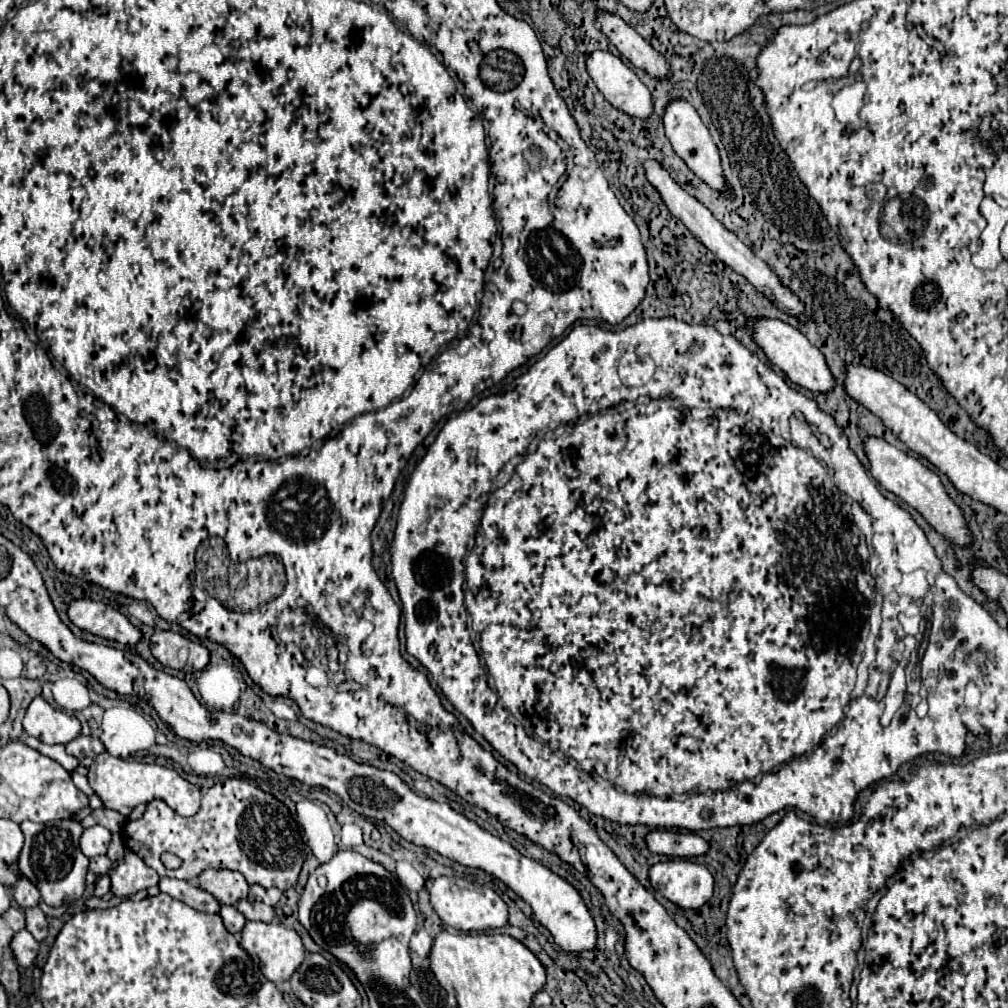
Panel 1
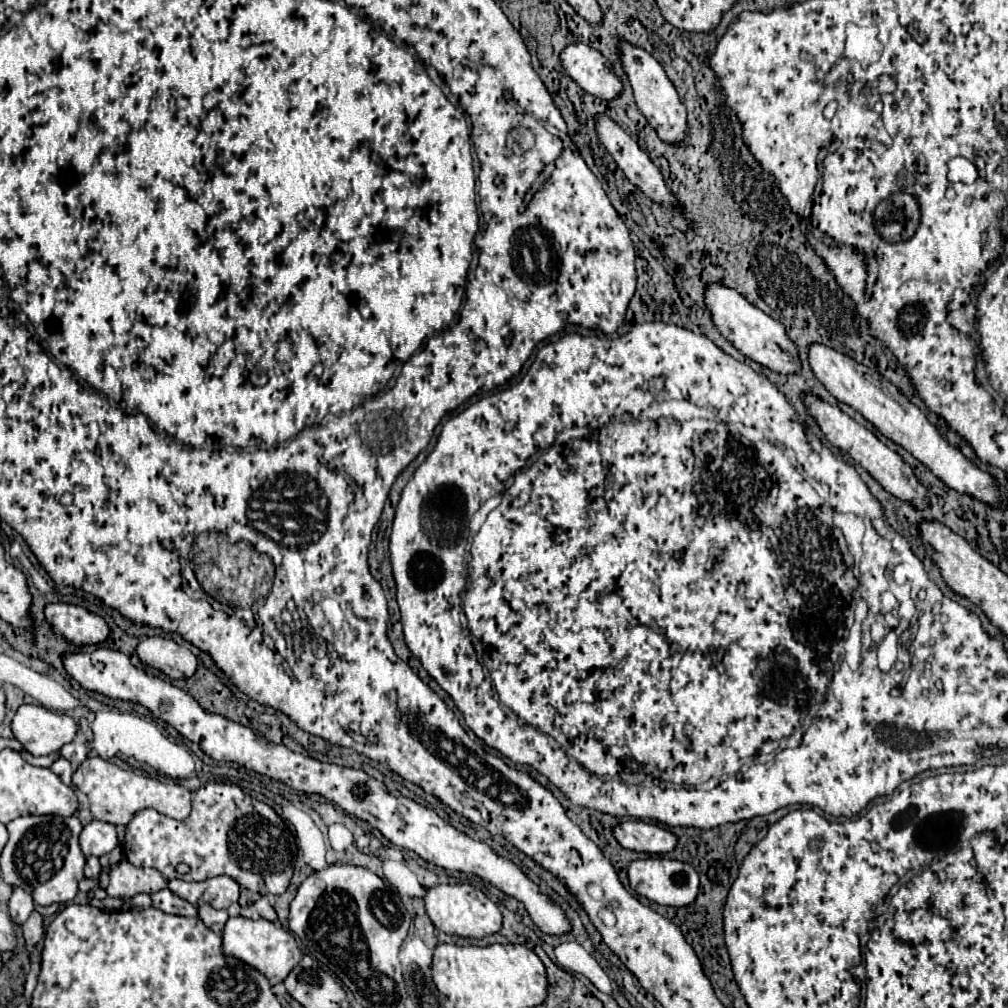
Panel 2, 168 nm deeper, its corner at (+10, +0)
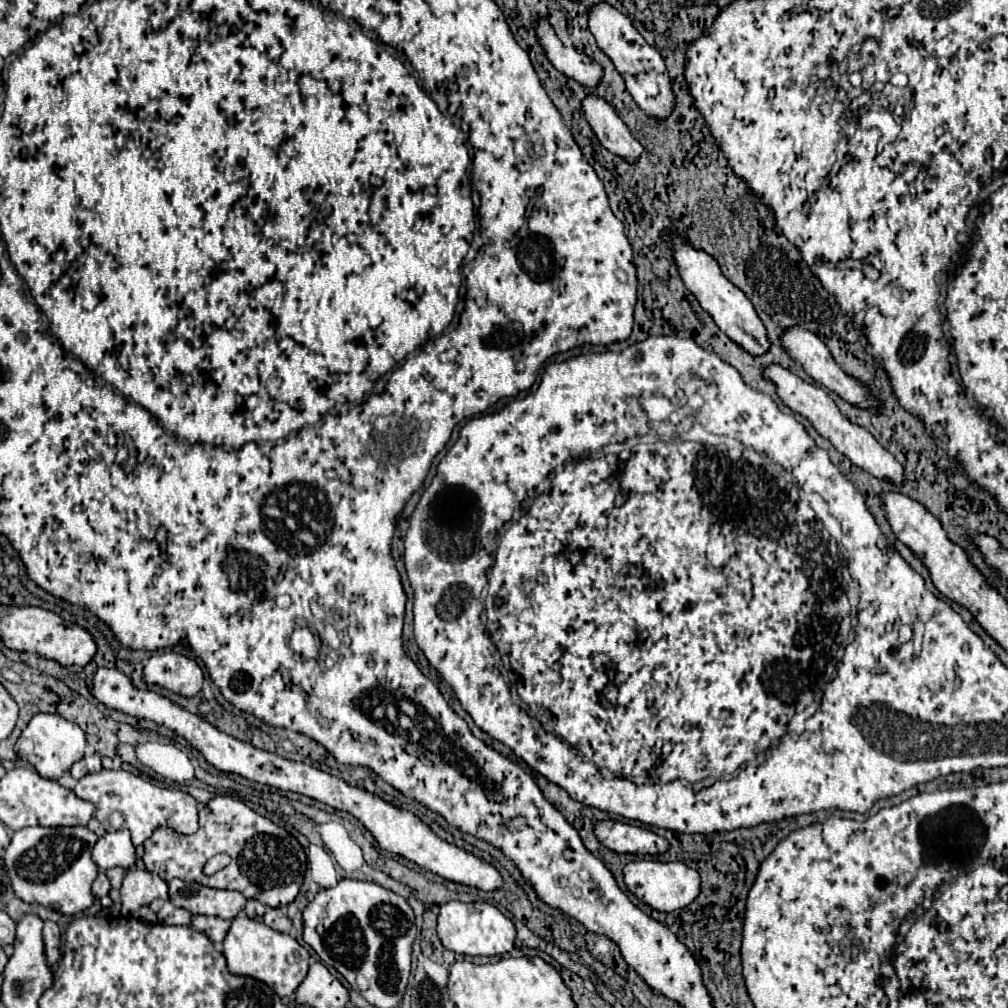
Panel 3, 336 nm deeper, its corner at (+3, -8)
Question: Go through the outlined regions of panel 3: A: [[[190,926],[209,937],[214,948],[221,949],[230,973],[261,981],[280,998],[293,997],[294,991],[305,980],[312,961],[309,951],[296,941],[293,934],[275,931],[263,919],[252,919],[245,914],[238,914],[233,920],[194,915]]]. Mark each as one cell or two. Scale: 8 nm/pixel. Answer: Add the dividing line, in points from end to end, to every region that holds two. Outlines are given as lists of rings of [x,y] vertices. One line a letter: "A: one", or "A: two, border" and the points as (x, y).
A: two, border (232, 920), (222, 939), (221, 948)

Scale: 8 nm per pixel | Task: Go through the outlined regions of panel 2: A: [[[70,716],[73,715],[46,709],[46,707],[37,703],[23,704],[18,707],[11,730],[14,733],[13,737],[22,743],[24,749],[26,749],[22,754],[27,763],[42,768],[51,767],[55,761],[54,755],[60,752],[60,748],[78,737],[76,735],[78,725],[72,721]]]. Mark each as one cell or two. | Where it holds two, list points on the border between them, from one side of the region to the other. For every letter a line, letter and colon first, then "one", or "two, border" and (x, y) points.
A: two, border (25, 752), (34, 755), (53, 756)

